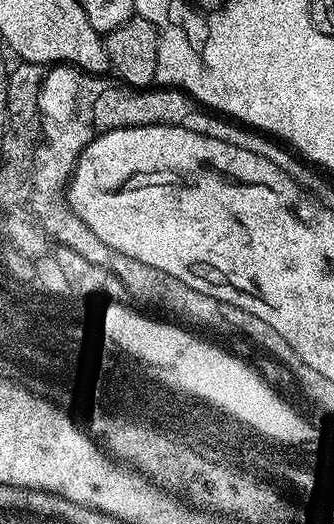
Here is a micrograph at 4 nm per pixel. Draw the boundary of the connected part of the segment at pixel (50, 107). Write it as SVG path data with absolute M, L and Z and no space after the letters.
M54 65L44 78L38 96L40 110L40 136L34 150L33 172L29 175L31 195L30 213L35 214L54 243L65 246L81 258L93 260L95 256L106 260L110 272L117 274L121 282L125 282L128 297L133 301L140 300L151 308L159 308L160 313L178 314L187 323L215 324L223 321L224 305L209 294L201 294L193 290L193 286L185 286L173 274L165 274L165 270L157 270L157 266L145 266L145 262L137 262L137 258L129 258L101 242L97 234L89 230L85 222L68 204L66 187L71 172L79 160L83 148L95 137L93 124L94 103L98 95L107 90L112 79L106 75L87 72L75 65Z

